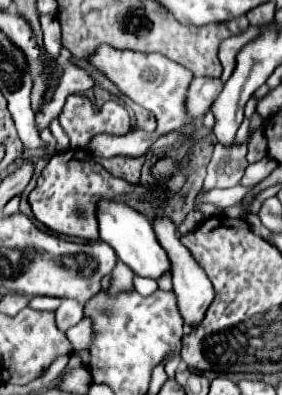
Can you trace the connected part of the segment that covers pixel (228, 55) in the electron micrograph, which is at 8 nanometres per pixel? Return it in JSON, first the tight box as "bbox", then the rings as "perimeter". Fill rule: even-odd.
{"bbox":[220,26,258,82],"perimeter":[[[248,26],[242,34],[238,34],[238,36],[232,36],[232,38],[228,38],[228,40],[224,40],[222,44],[220,44],[220,62],[222,62],[222,68],[224,68],[224,72],[222,72],[222,80],[226,82],[228,78],[230,78],[230,74],[232,74],[232,68],[234,68],[234,64],[236,64],[236,54],[240,52],[240,48],[244,46],[244,44],[248,44],[252,38],[256,38],[256,34],[258,34],[258,28],[254,28],[254,26]]]}

